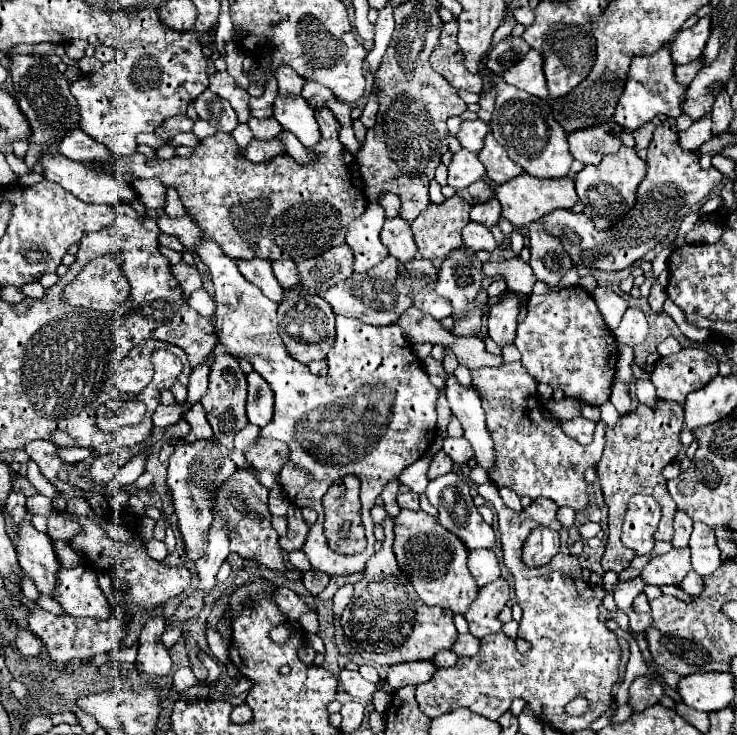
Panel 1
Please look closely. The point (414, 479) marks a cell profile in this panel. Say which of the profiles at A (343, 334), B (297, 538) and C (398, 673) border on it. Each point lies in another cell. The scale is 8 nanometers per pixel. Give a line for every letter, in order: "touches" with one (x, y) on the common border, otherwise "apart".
A: touches (419, 457)
B: apart
C: apart

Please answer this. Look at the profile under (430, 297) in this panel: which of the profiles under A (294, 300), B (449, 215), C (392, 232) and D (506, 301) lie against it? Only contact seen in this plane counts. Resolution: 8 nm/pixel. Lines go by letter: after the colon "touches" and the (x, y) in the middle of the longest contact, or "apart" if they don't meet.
A: apart
B: touches (424, 258)
C: touches (408, 260)
D: apart

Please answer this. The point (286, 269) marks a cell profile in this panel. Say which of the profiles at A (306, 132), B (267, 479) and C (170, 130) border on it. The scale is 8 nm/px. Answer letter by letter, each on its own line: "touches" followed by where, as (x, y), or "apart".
A: apart
B: apart
C: apart

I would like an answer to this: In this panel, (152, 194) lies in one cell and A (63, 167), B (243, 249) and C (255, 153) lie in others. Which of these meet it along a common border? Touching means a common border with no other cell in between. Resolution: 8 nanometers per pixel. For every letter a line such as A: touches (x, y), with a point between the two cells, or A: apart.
A: touches (131, 188)
B: touches (150, 177)
C: apart

